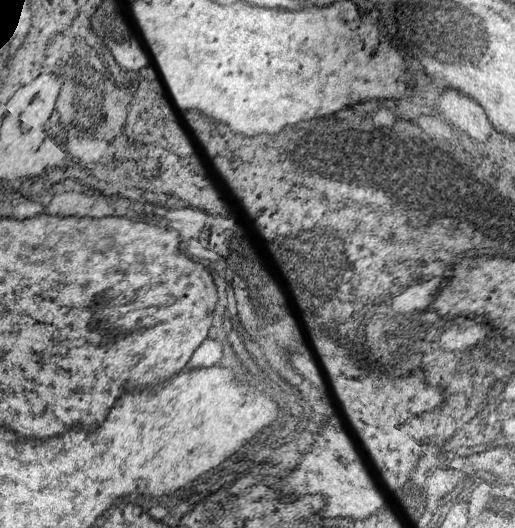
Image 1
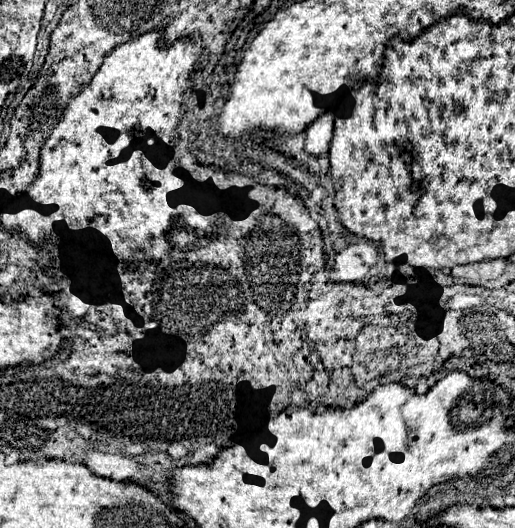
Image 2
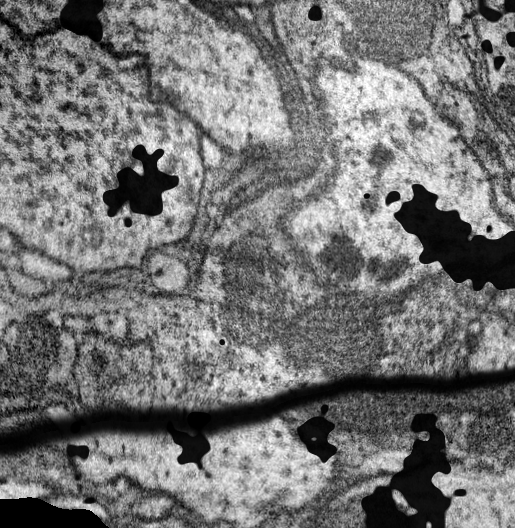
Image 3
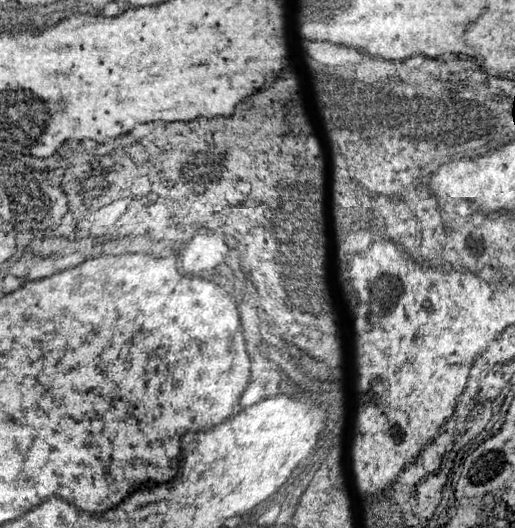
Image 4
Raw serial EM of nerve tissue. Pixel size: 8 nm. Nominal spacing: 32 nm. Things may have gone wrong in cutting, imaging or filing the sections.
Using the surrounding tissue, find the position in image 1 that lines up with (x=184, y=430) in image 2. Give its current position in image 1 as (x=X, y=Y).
(x=368, y=135)

